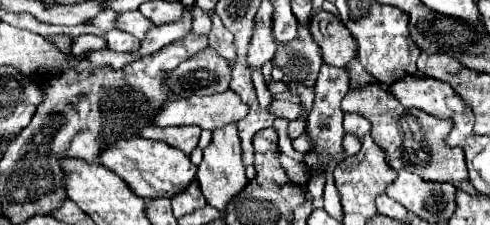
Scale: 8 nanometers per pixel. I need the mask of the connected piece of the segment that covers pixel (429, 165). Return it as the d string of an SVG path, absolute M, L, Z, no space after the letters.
M370 83L362 89L350 89L342 99L342 111L358 113L370 121L372 137L384 149L386 161L392 169L410 169L426 181L448 181L456 187L464 185L468 193L474 191L470 181L466 181L466 161L462 149L452 149L444 143L446 133L450 133L450 121L438 121L418 109L404 109L402 103L378 83Z

